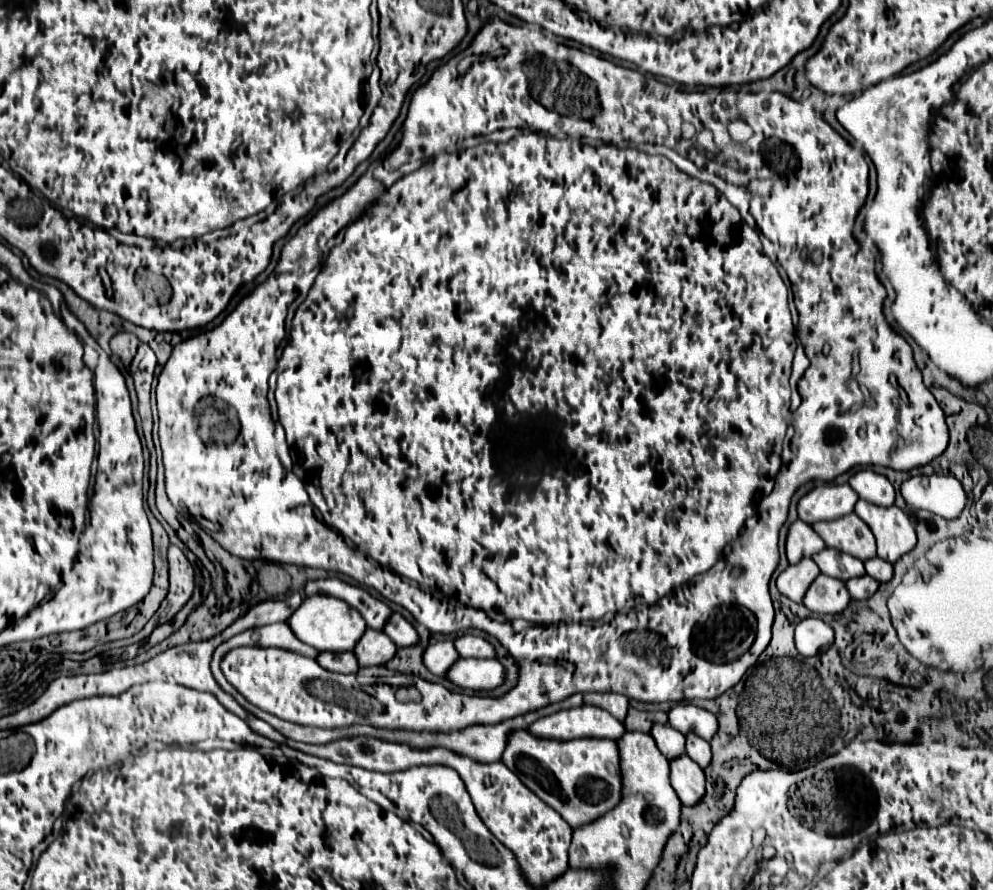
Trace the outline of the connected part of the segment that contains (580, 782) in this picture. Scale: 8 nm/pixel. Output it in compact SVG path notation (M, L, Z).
M515 731L511 733L507 741L507 751L503 753L503 763L519 775L521 781L529 789L535 791L537 797L541 797L549 807L553 807L571 829L577 829L581 825L593 823L595 819L603 817L607 811L615 809L621 801L621 757L619 747L611 739L571 739L571 741L553 741L553 739L537 739L529 731Z

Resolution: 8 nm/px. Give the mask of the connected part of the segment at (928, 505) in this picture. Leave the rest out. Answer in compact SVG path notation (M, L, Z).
M915 475L915 479L907 479L901 485L901 494L896 494L894 505L905 509L905 501L913 509L931 511L941 515L941 519L957 519L967 505L967 493L961 481L951 475Z

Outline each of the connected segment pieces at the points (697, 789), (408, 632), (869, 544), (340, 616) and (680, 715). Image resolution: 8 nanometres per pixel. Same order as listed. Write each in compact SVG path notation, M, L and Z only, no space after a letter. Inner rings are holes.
M687 755L671 761L671 785L683 805L697 805L705 797L705 771Z
M393 613L391 621L387 623L387 629L383 629L399 647L411 647L415 643L419 643L419 633L415 631L415 627L401 617L399 613Z
M845 515L835 521L813 523L817 535L825 541L827 547L849 553L861 561L867 561L877 555L877 545L871 529L855 515Z
M315 595L315 597L305 597L301 607L291 615L287 621L293 629L293 633L307 645L319 649L319 651L353 651L357 641L363 637L367 631L367 623L363 621L361 613L355 611L351 605L345 601L339 601L329 595Z
M675 705L669 711L669 725L683 735L695 733L705 741L711 741L719 731L717 717L695 705Z

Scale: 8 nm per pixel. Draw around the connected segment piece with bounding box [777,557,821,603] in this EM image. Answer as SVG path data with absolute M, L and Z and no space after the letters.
M803 557L799 563L789 565L779 577L777 577L777 589L787 595L789 599L793 599L795 603L801 603L809 585L815 581L815 577L819 575L819 567L813 559Z

